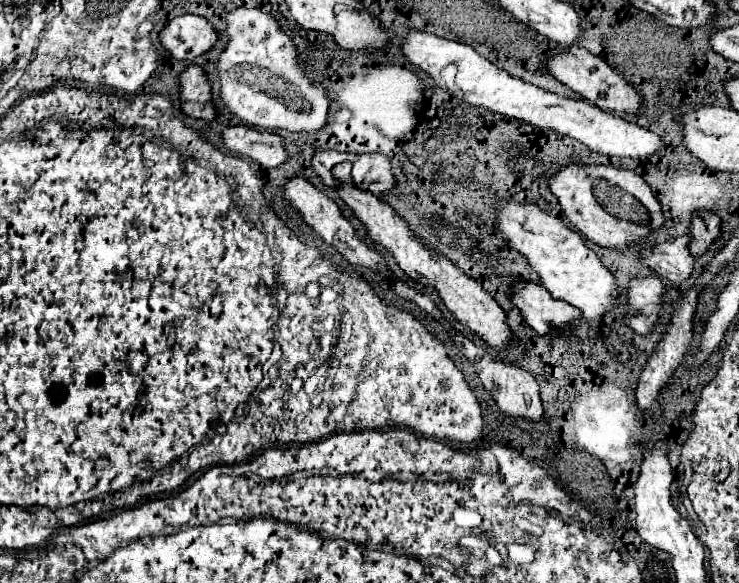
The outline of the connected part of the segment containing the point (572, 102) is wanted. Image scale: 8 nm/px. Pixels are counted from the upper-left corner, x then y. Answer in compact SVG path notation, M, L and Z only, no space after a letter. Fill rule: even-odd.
M409 30L401 52L413 66L427 72L439 88L461 98L463 102L487 108L507 118L515 118L519 122L531 124L541 130L553 130L561 136L571 136L595 152L647 162L651 154L663 148L663 142L655 132L639 128L637 124L631 124L619 116L613 116L611 112L603 112L601 108L597 108L595 104L583 98L579 100L565 98L555 92L547 92L539 86L517 80L509 76L505 70L491 64L481 54L477 54L467 44L439 38L435 34L427 34L419 30Z

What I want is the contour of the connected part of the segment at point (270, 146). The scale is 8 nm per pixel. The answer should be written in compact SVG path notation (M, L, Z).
M231 126L223 132L223 146L231 154L249 156L265 168L277 168L289 160L283 138L275 132L255 130L247 126Z

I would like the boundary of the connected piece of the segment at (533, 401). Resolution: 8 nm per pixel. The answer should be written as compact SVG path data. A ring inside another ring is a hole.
M469 338L463 340L465 350L469 350L469 358L475 362L481 362L481 375L478 376L483 382L486 390L495 390L495 400L499 404L499 408L507 414L507 416L523 416L527 420L539 420L543 416L543 406L541 406L541 398L539 398L539 386L537 380L531 372L515 366L515 364L505 364L501 360L497 360L495 356L489 356L481 346L473 344Z

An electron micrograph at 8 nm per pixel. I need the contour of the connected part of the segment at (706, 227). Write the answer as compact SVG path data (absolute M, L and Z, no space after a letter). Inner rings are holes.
M697 210L697 216L691 216L689 226L689 252L693 256L701 256L709 244L719 236L719 216L709 210Z

